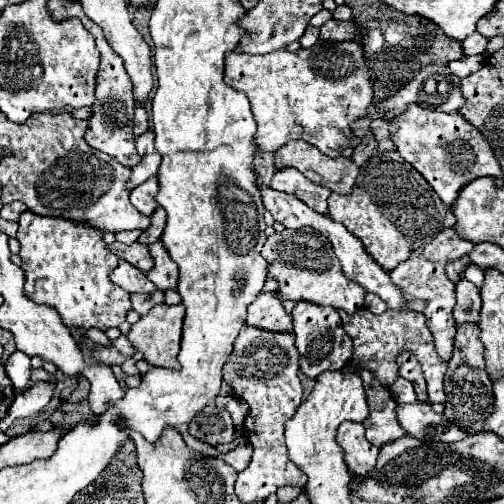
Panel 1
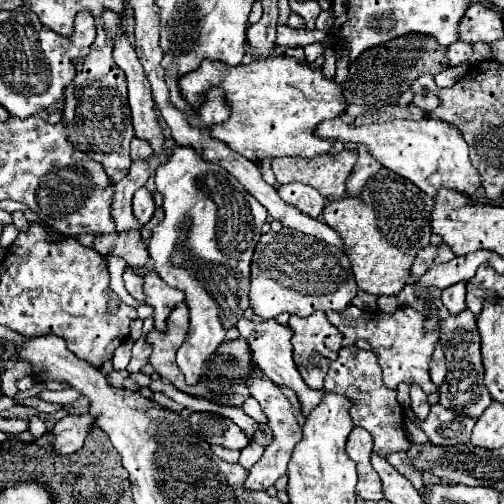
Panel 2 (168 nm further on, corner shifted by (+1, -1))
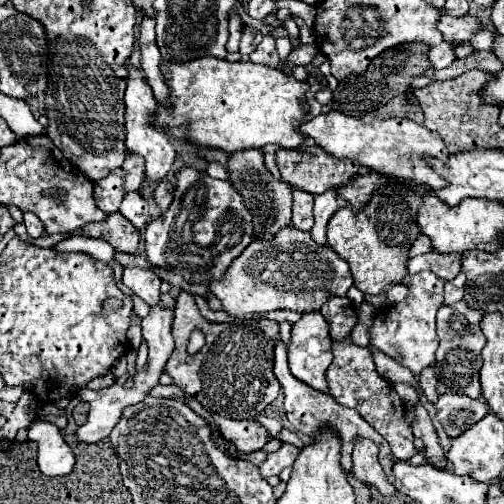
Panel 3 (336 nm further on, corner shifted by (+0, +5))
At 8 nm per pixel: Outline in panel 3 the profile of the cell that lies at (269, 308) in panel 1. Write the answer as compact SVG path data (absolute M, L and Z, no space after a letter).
M281 339L275 341L275 367L273 367L273 373L275 377L279 379L281 387L283 387L283 393L285 393L285 411L287 411L287 419L289 423L293 425L295 431L301 431L305 433L307 437L313 437L321 427L325 425L331 425L335 427L335 431L341 435L341 441L343 441L343 457L341 457L341 463L347 471L351 471L351 451L353 451L353 443L357 437L369 437L371 441L377 443L379 449L379 457L381 457L381 465L385 467L387 475L391 475L391 463L393 463L393 453L387 445L387 441L355 411L355 409L347 409L343 405L339 405L335 401L335 397L331 397L331 393L319 393L315 389L311 389L309 385L303 385L303 381L299 381L291 371L289 371L289 365L287 365L287 347Z

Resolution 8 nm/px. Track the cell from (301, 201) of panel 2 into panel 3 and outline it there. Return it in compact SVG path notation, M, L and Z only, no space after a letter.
M293 189L293 217L291 225L297 229L309 231L313 227L313 193L303 193L301 189Z

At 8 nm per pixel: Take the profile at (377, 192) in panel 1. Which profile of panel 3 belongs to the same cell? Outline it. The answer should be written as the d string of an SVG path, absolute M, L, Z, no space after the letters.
M391 181L375 189L369 205L363 205L359 213L351 207L343 207L333 213L327 223L327 243L349 263L355 287L363 293L379 295L387 287L401 283L407 275L409 247L419 237L419 225L415 225L415 217L419 213L419 203L423 203L423 195L399 181Z

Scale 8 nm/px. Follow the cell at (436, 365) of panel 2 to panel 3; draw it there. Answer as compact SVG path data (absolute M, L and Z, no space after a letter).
M429 365L429 367L421 373L421 377L419 377L419 385L421 385L423 393L427 395L427 399L429 399L431 403L435 403L435 401L437 401L437 391L435 391L435 387L437 387L435 365Z

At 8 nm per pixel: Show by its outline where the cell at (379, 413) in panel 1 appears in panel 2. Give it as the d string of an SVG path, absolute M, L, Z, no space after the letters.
M342 347L338 351L338 359L330 365L330 371L324 377L324 389L330 393L344 395L352 401L350 417L356 427L366 429L374 439L374 451L380 455L390 455L396 451L408 451L410 441L404 433L402 421L404 413L396 399L396 391L388 389L382 381L382 373L378 367L378 359L372 351L362 351L358 347Z

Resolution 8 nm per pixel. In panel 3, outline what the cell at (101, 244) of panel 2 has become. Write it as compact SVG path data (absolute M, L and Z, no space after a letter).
M111 213L107 221L101 223L89 223L81 233L85 237L109 241L121 253L139 253L139 229L135 229L135 225L131 225L131 221L127 221L121 213Z

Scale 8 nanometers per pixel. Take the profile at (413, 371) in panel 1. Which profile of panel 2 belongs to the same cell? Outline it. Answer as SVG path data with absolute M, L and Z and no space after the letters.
M412 385L412 391L410 391L410 397L412 397L412 411L416 413L418 421L424 421L428 417L428 411L430 411L430 405L426 401L426 393L418 387L418 385Z

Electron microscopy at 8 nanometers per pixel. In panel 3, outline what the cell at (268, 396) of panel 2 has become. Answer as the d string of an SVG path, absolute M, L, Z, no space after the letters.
M283 443L279 451L269 453L267 459L263 461L263 465L259 465L259 469L261 469L261 477L263 477L263 479L269 479L271 475L279 475L281 469L293 465L297 453L299 453L299 449L297 449L295 445L291 445L291 443Z

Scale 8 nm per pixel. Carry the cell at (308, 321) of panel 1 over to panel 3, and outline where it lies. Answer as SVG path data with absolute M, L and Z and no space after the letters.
M319 311L303 313L291 329L291 343L289 343L289 369L291 373L301 379L303 383L311 385L317 391L329 391L325 381L325 371L333 361L331 353L331 339L329 339L329 323Z

